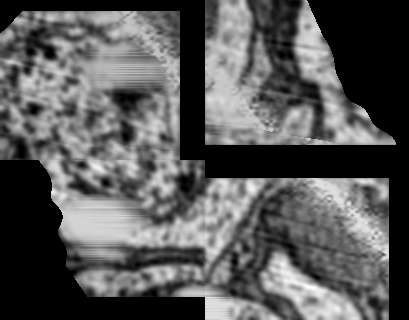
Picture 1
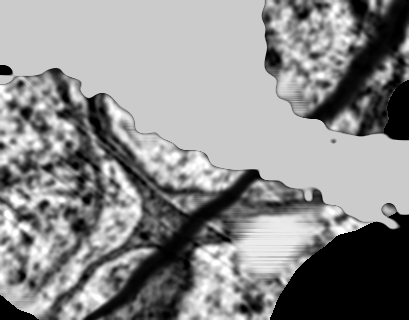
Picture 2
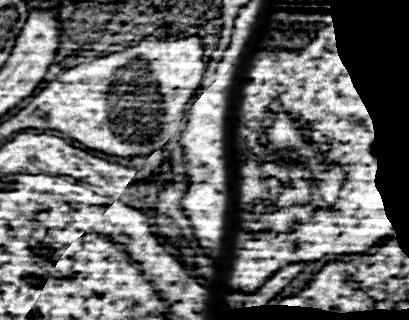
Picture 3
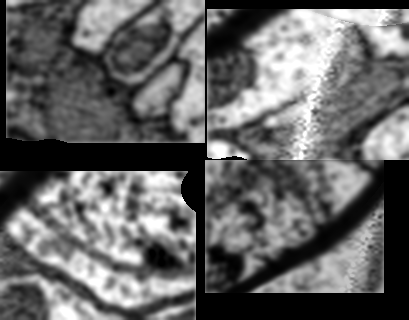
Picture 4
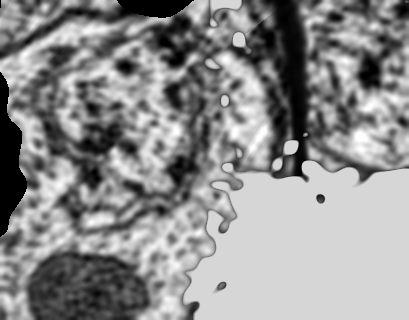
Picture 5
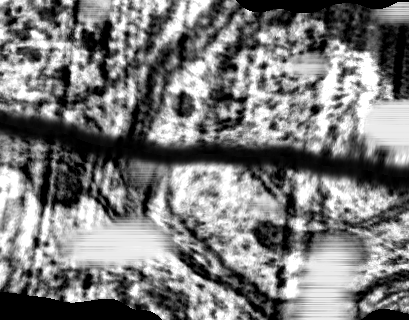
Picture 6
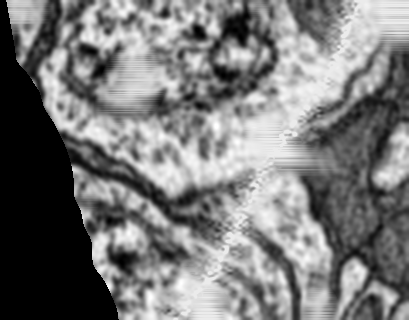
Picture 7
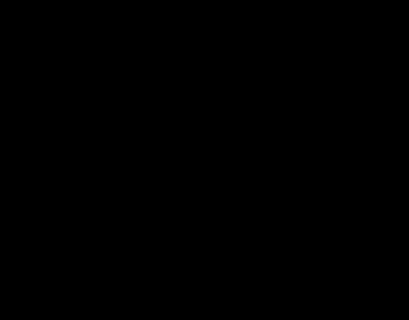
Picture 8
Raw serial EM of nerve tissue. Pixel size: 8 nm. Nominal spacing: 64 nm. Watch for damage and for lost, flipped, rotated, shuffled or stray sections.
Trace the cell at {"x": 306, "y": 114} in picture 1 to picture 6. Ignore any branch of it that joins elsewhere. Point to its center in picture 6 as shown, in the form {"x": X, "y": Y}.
{"x": 107, "y": 178}

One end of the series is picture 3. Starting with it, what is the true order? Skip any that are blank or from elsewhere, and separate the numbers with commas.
3, 4, 5, 7, 1, 2, 6

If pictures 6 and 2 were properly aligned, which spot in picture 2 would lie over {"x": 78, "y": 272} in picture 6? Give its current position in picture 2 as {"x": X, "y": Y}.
{"x": 241, "y": 300}

